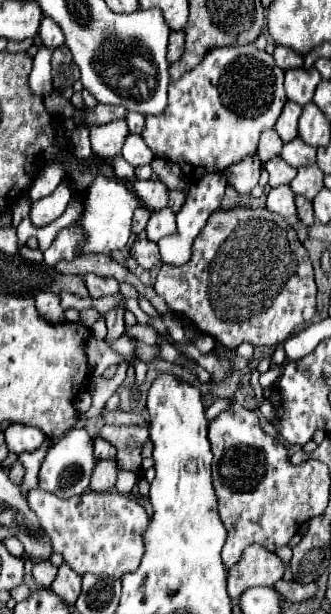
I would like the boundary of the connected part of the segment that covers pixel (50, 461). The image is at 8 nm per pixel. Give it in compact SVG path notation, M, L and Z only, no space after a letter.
M74 428L74 430L70 430L70 434L64 434L62 438L58 438L50 446L46 458L42 460L42 466L40 466L40 472L38 472L40 490L50 492L58 498L80 496L90 486L90 478L92 478L92 472L96 468L96 462L98 462L98 458L94 456L92 436L84 428Z

